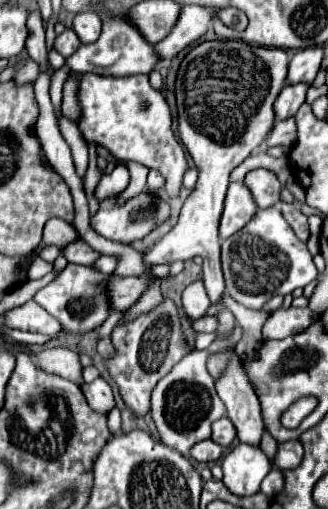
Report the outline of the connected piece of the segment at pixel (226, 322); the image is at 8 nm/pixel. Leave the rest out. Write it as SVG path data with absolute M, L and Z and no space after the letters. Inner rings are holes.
M223 311L221 315L217 315L217 319L219 319L217 337L219 337L219 335L225 335L225 333L229 333L229 331L235 327L235 317L233 317L229 311Z

